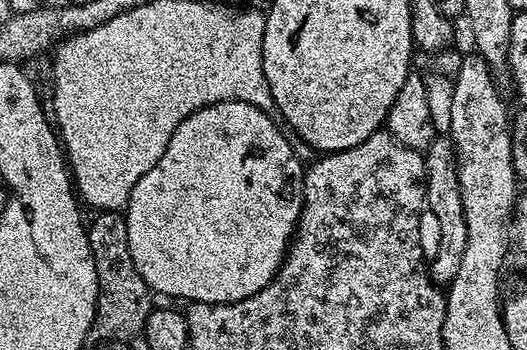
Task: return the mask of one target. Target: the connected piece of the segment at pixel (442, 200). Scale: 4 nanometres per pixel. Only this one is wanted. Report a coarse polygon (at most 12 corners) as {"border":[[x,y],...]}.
{"border":[[447,136],[424,153],[426,209],[436,220],[427,262],[451,285],[466,251],[456,149]]}

